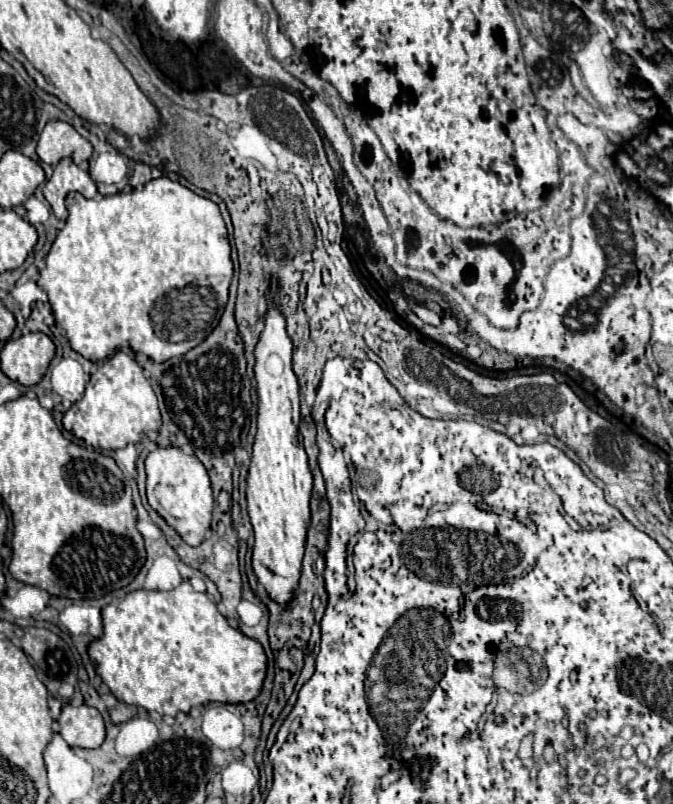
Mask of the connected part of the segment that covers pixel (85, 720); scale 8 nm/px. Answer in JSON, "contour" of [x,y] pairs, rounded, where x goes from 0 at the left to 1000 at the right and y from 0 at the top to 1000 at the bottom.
{"contour":[[[97,876],[85,898],[91,903],[88,913],[108,930],[144,930],[156,920],[156,898],[147,883],[129,876]]]}

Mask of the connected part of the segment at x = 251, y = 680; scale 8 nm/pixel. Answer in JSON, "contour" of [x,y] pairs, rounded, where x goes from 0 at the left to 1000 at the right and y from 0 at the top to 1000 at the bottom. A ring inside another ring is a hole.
{"contour":[[[272,721],[263,731],[248,734],[248,736],[236,736],[236,734],[201,734],[195,739],[189,739],[177,751],[162,751],[150,759],[150,769],[153,769],[153,791],[141,799],[135,799],[132,803],[132,816],[141,826],[144,838],[153,843],[153,848],[162,853],[165,863],[186,876],[198,876],[198,878],[210,878],[218,881],[221,886],[236,886],[239,891],[251,888],[251,891],[263,891],[266,886],[281,886],[284,881],[311,876],[311,873],[331,873],[331,876],[352,876],[352,873],[373,873],[385,866],[388,856],[391,856],[391,846],[394,846],[394,836],[397,836],[397,816],[391,803],[364,791],[355,781],[343,781],[337,769],[322,759],[319,749],[311,746],[311,741],[305,736],[290,736],[281,726],[281,721]]]}

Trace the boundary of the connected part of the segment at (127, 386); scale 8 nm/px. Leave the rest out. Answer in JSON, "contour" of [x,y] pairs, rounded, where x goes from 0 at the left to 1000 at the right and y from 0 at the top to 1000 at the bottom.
{"contour":[[[171,438],[135,465],[123,495],[97,512],[94,530],[108,542],[120,545],[138,557],[174,560],[186,557],[189,552],[207,550],[224,535],[236,535],[239,515],[233,505],[233,493],[212,468],[210,455],[186,438]]]}

